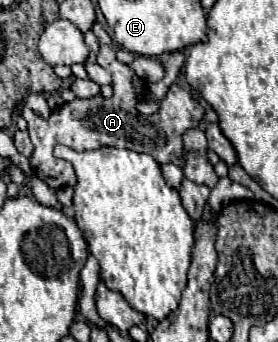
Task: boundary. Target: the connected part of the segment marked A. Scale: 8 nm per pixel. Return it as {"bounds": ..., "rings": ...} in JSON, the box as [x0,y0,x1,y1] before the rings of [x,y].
{"bounds":[21,20,205,190],"rings":[[[95,20],[93,24],[93,32],[99,38],[101,50],[99,50],[99,64],[103,68],[107,68],[113,74],[113,96],[107,100],[103,96],[95,96],[95,98],[75,98],[73,102],[63,104],[61,108],[53,110],[51,116],[47,120],[39,118],[33,110],[29,110],[27,106],[21,108],[23,118],[27,120],[27,132],[31,136],[33,142],[33,154],[29,158],[33,172],[53,190],[57,188],[65,188],[65,186],[75,186],[75,174],[73,174],[73,166],[67,164],[65,160],[57,160],[53,156],[53,146],[55,144],[65,144],[73,150],[97,150],[99,146],[113,146],[113,148],[127,148],[127,150],[135,150],[135,152],[143,152],[153,156],[159,164],[167,164],[173,162],[177,166],[183,164],[183,144],[181,144],[181,134],[187,128],[195,128],[201,118],[205,108],[191,96],[191,92],[187,92],[185,88],[181,88],[179,84],[173,84],[171,90],[167,92],[167,96],[161,102],[161,110],[157,114],[141,114],[137,110],[139,100],[145,94],[145,86],[143,80],[139,80],[135,76],[135,72],[127,66],[121,64],[115,58],[115,42],[111,40],[111,36],[105,32],[105,26]]]}

